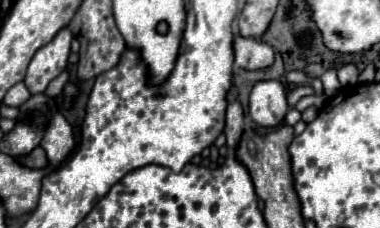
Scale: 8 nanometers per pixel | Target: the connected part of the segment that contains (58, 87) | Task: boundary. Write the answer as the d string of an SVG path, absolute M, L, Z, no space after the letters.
M63 71L59 77L55 77L49 85L47 85L47 89L45 89L45 95L47 97L57 97L61 91L63 91L63 87L65 87L65 83L67 83L67 71Z

